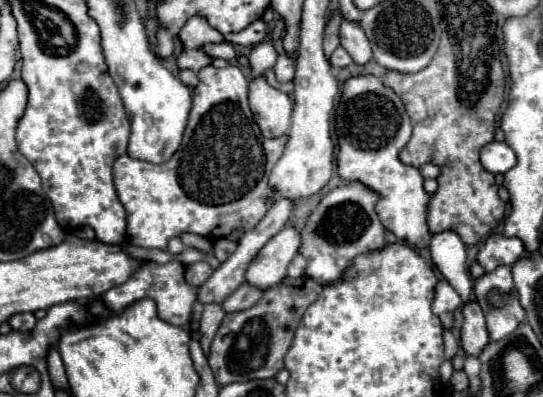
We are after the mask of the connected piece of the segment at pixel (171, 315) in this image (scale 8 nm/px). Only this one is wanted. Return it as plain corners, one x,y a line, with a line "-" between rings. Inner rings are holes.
145,262
145,264
129,278
129,282
111,288
109,292
105,292
105,294
99,296
99,298
107,304
107,308
109,308
111,312
121,312
125,306
133,304
135,300
153,298
153,300
157,302
159,318
163,318
165,322
169,322
169,324
173,324
173,326
185,326
185,324
189,324
189,320
191,320
191,310
193,310
193,304
195,304
195,300
197,300
197,288
185,282
183,272
185,272
185,268
183,268
181,262
169,262
169,264

